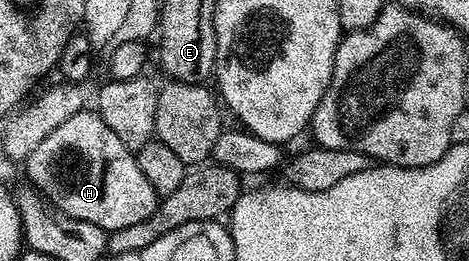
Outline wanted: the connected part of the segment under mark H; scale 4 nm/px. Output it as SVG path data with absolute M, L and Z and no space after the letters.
M86 109L67 117L59 129L51 129L24 160L32 188L57 210L79 221L99 225L105 232L147 221L155 213L159 196L143 177L137 157L102 121L96 110Z

